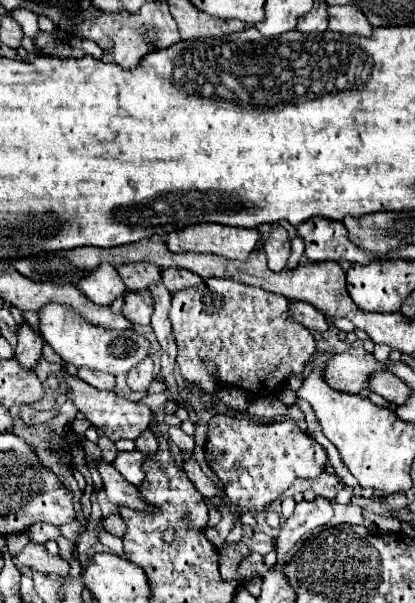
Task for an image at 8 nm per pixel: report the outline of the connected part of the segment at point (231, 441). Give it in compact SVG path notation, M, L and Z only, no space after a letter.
M213 416L209 422L207 432L209 442L209 466L215 476L223 482L227 498L237 506L241 512L261 512L273 500L277 500L297 478L301 480L315 480L329 462L327 450L317 444L309 434L305 434L293 420L273 422L273 424L255 424L247 418L231 418L231 416Z

